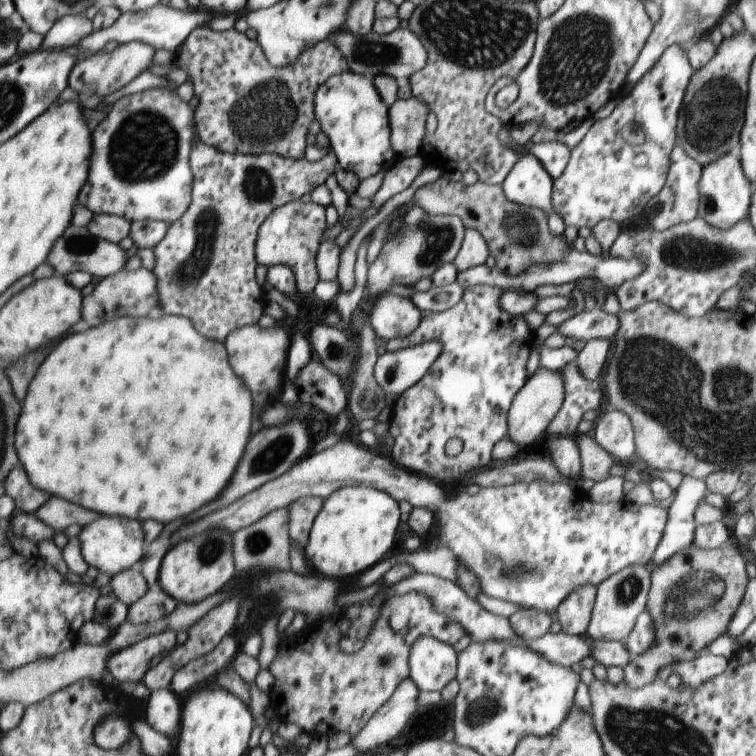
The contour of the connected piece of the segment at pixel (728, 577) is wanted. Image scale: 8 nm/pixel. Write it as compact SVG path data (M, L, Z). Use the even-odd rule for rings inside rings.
M725 545L715 549L688 548L672 554L661 564L652 567L650 596L646 611L655 628L655 644L643 654L629 658L622 668L623 681L631 688L651 684L660 668L675 662L689 662L699 656L717 636L727 632L727 624L738 610L747 584L745 562L739 552Z

